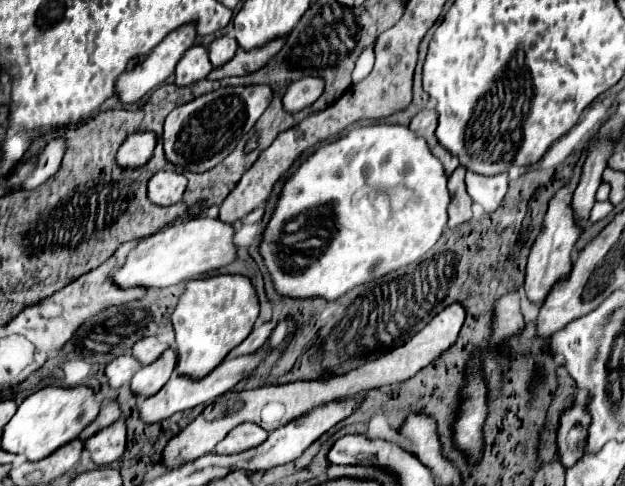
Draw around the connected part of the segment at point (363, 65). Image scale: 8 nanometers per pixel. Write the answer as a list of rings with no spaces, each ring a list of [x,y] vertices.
[[[373,45],[367,47],[359,59],[357,59],[357,65],[355,65],[355,71],[352,72],[352,83],[359,83],[361,79],[365,79],[371,69],[373,69],[373,61],[375,61],[375,55],[373,55]]]

